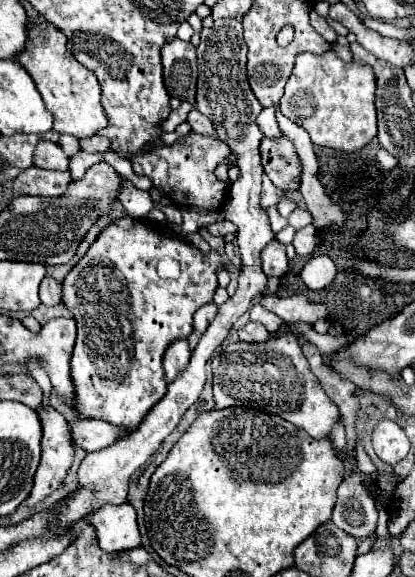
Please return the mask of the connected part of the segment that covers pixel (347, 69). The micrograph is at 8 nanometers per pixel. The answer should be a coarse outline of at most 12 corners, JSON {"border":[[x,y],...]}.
{"border":[[299,54],[279,106],[317,146],[377,136],[373,68]]}

